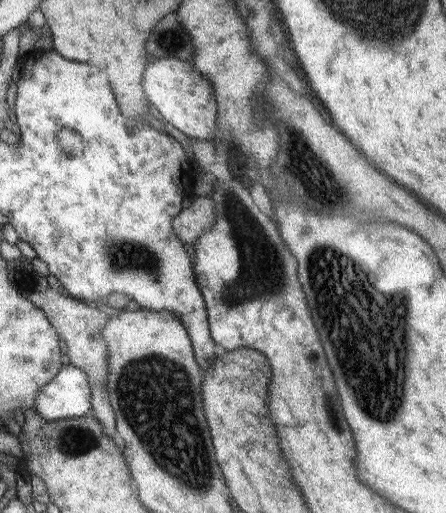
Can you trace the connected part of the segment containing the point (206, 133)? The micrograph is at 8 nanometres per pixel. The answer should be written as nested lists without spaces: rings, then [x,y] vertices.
[[[165,57],[151,62],[144,69],[140,84],[149,103],[171,127],[175,127],[183,135],[210,142],[218,135],[217,104],[213,86],[190,61]]]

